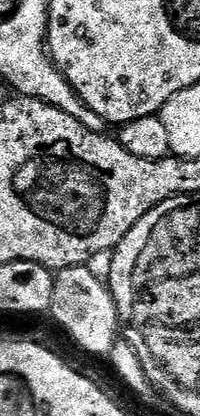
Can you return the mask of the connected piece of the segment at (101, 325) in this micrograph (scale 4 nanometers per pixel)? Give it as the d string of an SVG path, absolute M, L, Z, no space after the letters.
M86 265L67 267L55 272L52 280L54 293L50 315L56 318L56 323L81 347L92 355L111 356L112 347L118 340L121 330L120 315L116 312L116 302L107 282L99 280L90 273Z

